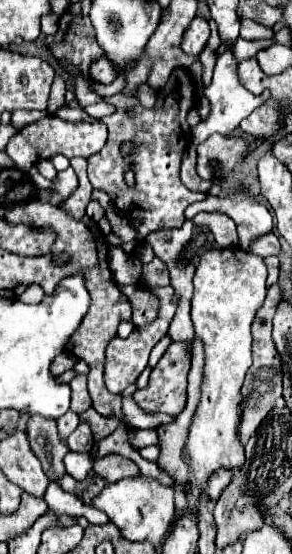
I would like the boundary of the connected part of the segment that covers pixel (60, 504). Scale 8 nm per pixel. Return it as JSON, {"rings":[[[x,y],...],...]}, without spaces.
{"rings":[[[51,483],[45,491],[43,497],[49,505],[49,509],[53,509],[53,513],[63,515],[63,513],[71,513],[75,517],[87,517],[91,523],[107,523],[109,517],[105,513],[101,513],[99,509],[93,509],[91,505],[87,507],[77,495],[73,493],[65,493],[57,483]]]}

